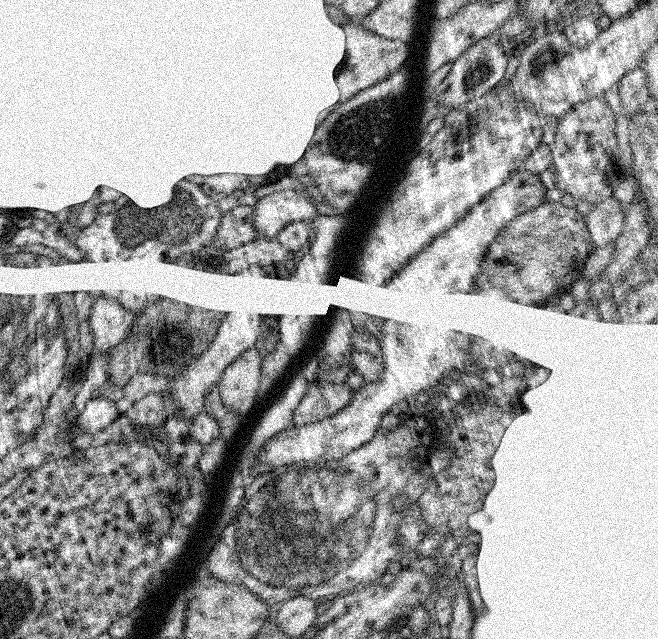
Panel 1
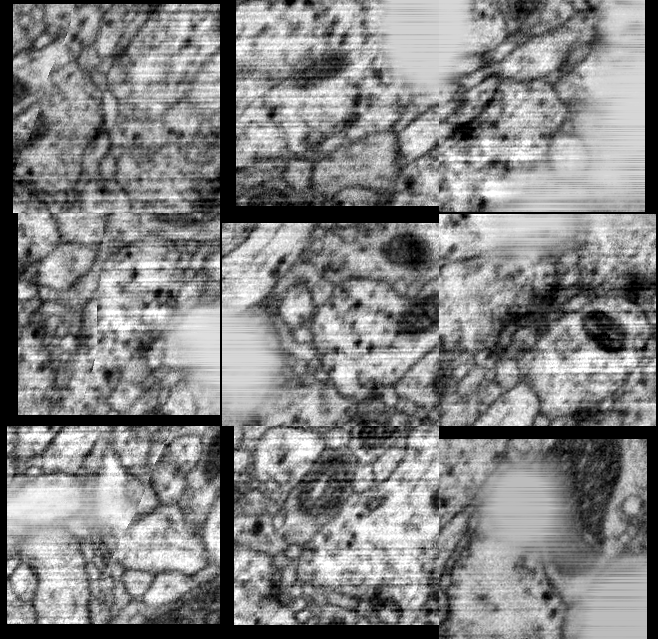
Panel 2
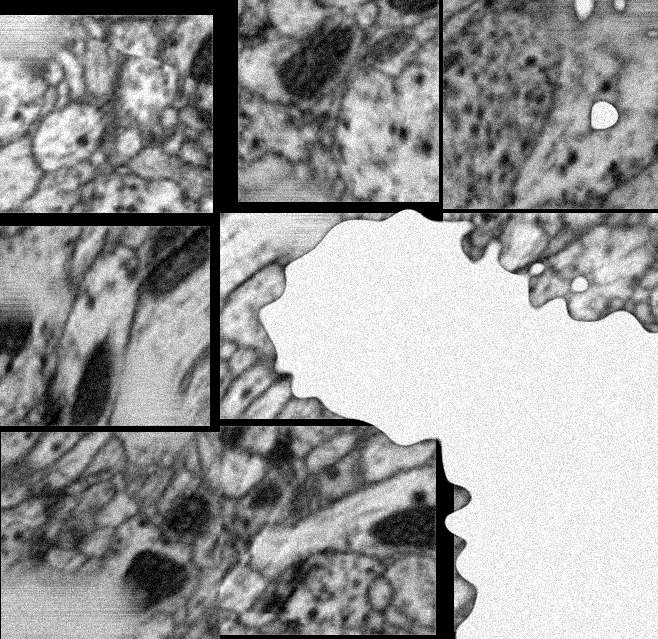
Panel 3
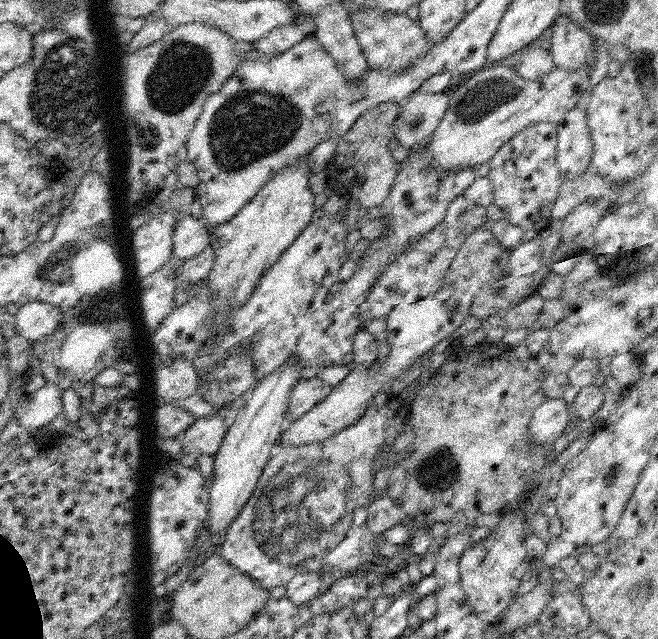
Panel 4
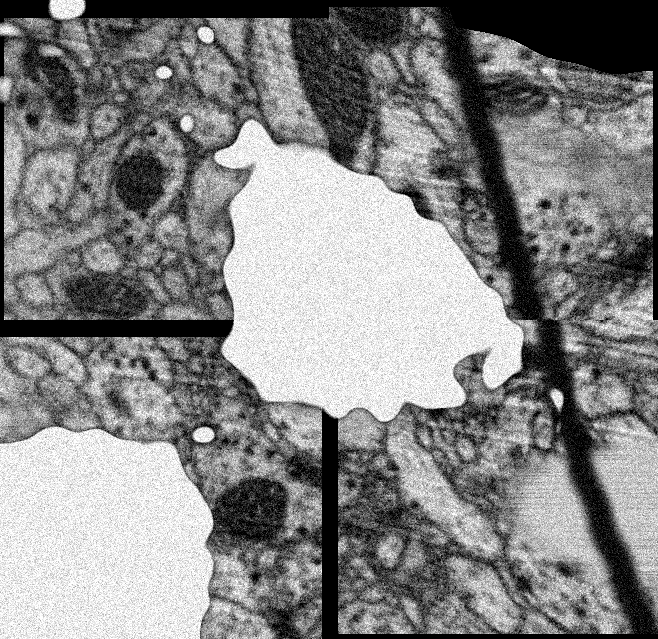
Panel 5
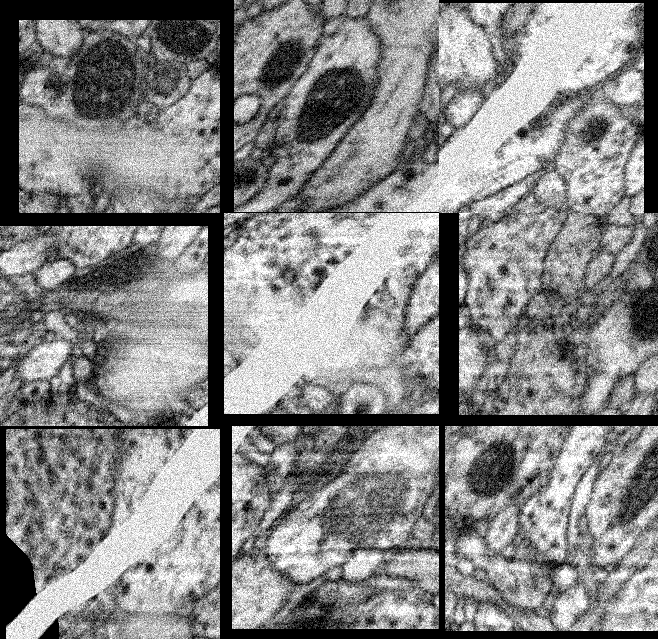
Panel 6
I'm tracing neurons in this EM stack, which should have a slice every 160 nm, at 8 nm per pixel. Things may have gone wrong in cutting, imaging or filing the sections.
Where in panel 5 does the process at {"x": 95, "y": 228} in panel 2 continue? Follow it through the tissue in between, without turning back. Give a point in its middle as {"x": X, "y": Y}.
{"x": 221, "y": 183}

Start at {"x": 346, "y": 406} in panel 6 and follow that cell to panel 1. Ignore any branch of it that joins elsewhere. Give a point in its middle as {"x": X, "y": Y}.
{"x": 324, "y": 399}

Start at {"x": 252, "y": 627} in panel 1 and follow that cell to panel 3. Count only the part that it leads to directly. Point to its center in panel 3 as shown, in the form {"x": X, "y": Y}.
{"x": 3, "y": 180}

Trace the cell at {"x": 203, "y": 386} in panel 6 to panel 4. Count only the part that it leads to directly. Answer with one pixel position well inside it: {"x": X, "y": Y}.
{"x": 168, "y": 421}

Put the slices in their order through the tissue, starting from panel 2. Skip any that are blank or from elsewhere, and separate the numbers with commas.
2, 5, 3, 6, 4, 1

